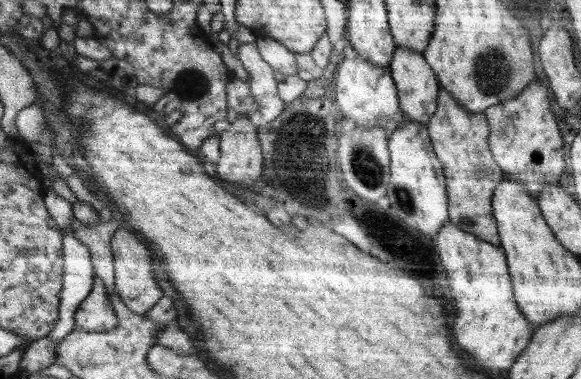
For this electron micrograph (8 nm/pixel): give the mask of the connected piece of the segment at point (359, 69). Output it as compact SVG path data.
M360 56L341 58L333 78L336 80L336 103L340 111L354 119L365 128L379 127L385 129L389 138L396 128L406 119L398 101L398 90L389 69L374 67Z

